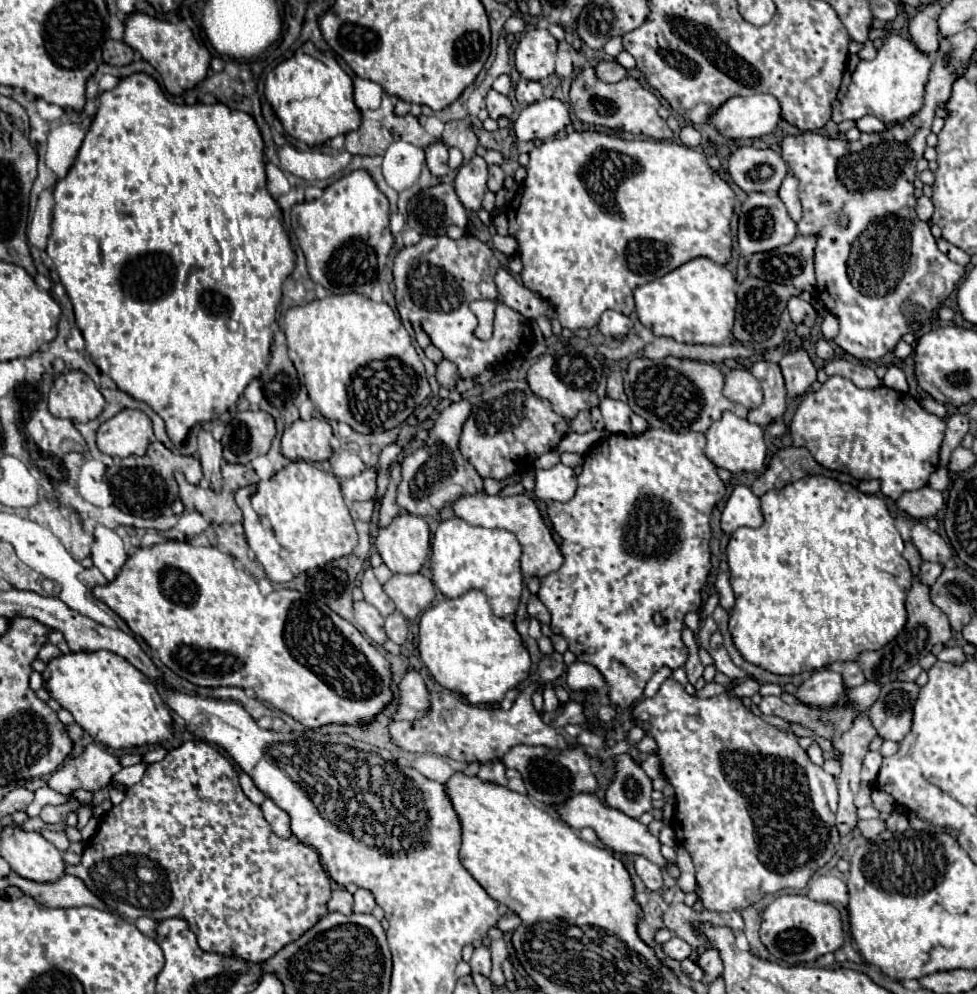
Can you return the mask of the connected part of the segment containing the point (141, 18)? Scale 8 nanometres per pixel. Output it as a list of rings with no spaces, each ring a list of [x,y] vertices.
[[[134,12],[126,20],[124,42],[132,50],[140,52],[142,58],[160,72],[160,76],[164,80],[164,88],[174,96],[180,96],[180,94],[192,90],[208,74],[212,56],[210,56],[208,48],[196,40],[192,30],[184,22],[172,24],[172,22],[162,22],[162,20],[150,18],[148,14],[142,14],[142,12]]]

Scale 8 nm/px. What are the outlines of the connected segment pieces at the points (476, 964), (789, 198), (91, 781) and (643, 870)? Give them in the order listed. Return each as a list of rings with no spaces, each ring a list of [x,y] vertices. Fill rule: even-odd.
[[[478,946],[474,950],[474,954],[472,954],[470,968],[472,968],[472,972],[482,974],[482,976],[488,978],[490,976],[490,968],[492,968],[492,964],[490,964],[490,950],[484,948],[484,946]]]
[[[788,170],[784,182],[782,182],[780,190],[778,190],[778,196],[784,200],[784,204],[786,204],[788,212],[790,212],[790,216],[792,216],[792,220],[800,222],[800,218],[802,218],[802,206],[800,206],[800,198],[798,198],[798,180],[796,180],[796,176],[790,170]]]
[[[88,744],[82,756],[68,760],[50,776],[48,786],[62,794],[70,794],[76,788],[100,790],[120,768],[122,766],[116,756],[98,744]]]
[[[636,856],[634,868],[636,868],[636,874],[640,876],[640,880],[644,882],[644,886],[650,892],[662,890],[662,872],[660,872],[660,868],[656,864],[652,864],[650,860],[646,860],[644,856]]]

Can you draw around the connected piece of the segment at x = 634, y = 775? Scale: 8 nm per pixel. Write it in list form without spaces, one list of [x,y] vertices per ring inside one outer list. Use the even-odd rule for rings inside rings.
[[[630,754],[614,756],[614,780],[606,790],[606,804],[630,818],[652,812],[652,780]]]

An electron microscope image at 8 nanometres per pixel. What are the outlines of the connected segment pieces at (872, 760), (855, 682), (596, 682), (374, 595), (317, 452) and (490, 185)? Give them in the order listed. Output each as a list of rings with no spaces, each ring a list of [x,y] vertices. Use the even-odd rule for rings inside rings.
[[[868,752],[864,758],[864,764],[862,764],[862,782],[872,786],[878,776],[880,766],[882,766],[882,756],[878,752]]]
[[[848,662],[848,664],[844,664],[844,680],[846,680],[846,684],[852,686],[852,688],[866,682],[864,672],[860,670],[860,664],[858,664],[858,662]]]
[[[574,662],[566,670],[566,684],[572,692],[594,692],[604,688],[604,676],[600,670],[586,662]]]
[[[366,568],[364,576],[362,576],[362,586],[360,588],[364,592],[364,600],[368,604],[376,606],[382,616],[388,616],[388,614],[394,612],[394,602],[388,598],[388,594],[382,588],[382,584],[376,580],[372,568]]]
[[[324,418],[296,420],[282,434],[282,454],[290,460],[326,462],[332,456],[332,428]]]
[[[488,166],[488,176],[487,188],[492,190],[492,192],[498,192],[502,186],[504,186],[504,172],[500,166]]]

